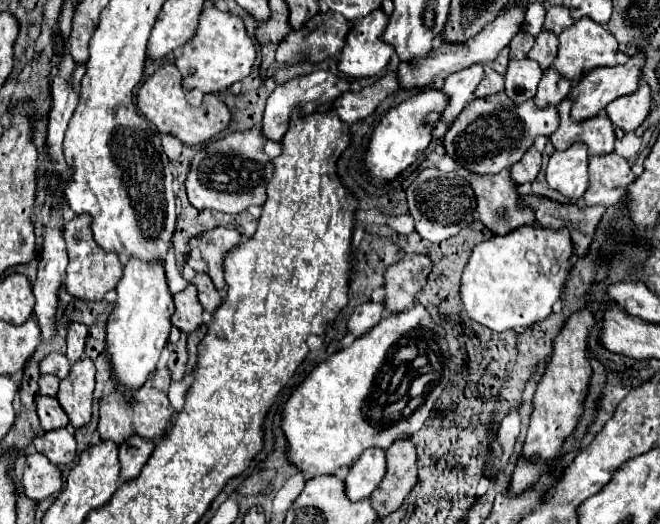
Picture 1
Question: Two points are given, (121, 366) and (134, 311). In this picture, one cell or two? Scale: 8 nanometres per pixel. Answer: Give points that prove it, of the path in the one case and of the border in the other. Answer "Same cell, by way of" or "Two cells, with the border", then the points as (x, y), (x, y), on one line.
Same cell, by way of (130, 339)

